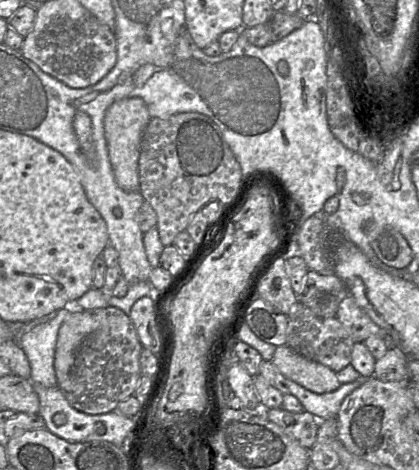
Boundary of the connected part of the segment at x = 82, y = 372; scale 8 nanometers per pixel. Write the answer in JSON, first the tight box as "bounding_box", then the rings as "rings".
{"bounding_box":[62,309,142,415],"rings":[[[121,309],[88,310],[97,317],[97,328],[82,341],[62,392],[70,405],[89,415],[112,412],[117,405],[132,396],[142,375],[140,353],[142,344],[130,316]]]}

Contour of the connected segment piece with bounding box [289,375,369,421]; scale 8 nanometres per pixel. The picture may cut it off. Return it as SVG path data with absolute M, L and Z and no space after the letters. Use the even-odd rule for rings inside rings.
M360 375L357 380L341 384L338 389L323 394L314 393L290 380L289 394L294 395L304 410L314 415L319 421L336 418L344 398L360 387L368 378Z

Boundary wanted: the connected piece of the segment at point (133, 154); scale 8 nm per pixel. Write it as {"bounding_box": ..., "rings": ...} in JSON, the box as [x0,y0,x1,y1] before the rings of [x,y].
{"bounding_box":[104,97,150,191],"rings":[[[139,97],[124,98],[112,103],[104,117],[108,155],[116,183],[125,191],[140,191],[139,157],[144,131],[150,121],[148,107]]]}

